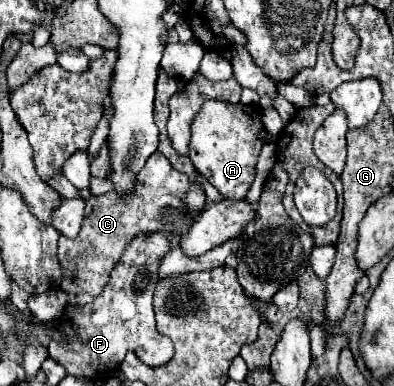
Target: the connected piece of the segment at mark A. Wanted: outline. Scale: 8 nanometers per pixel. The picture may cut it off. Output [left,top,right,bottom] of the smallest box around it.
[189,100,265,200]

